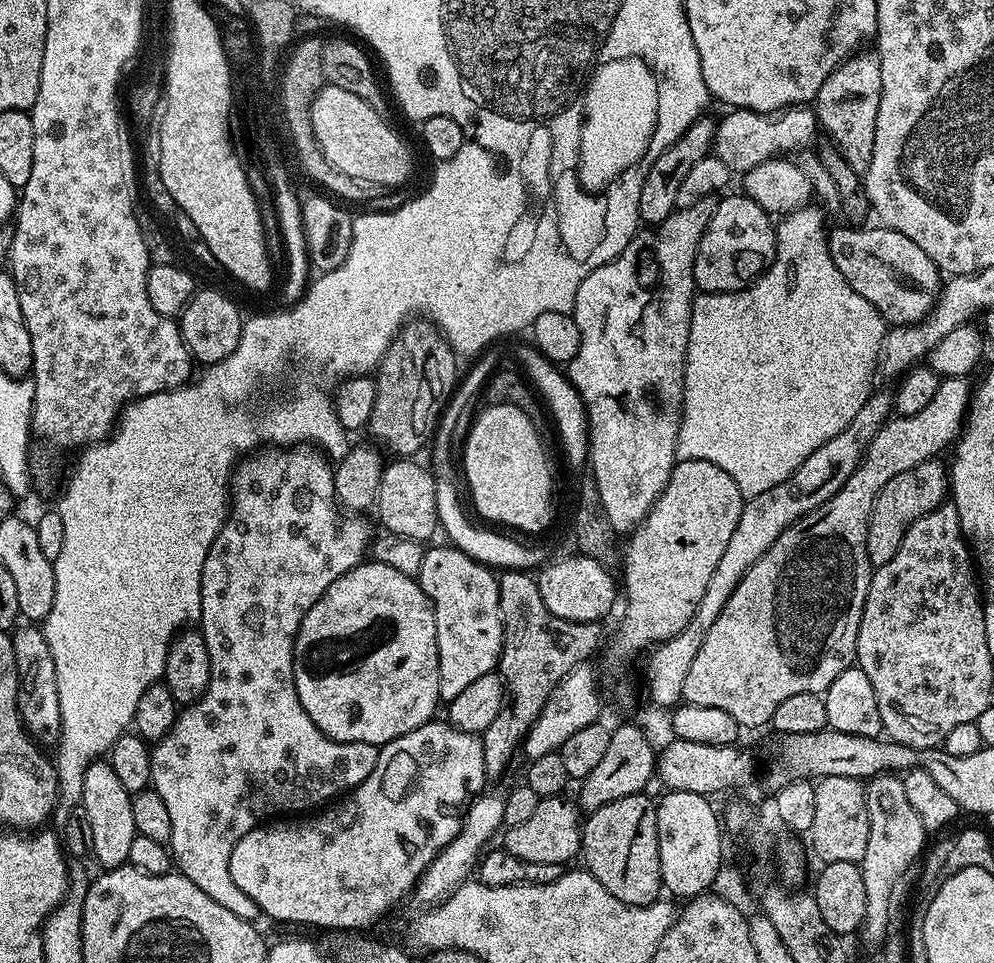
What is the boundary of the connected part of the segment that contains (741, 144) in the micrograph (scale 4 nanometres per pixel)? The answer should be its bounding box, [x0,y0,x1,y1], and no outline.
[712,106,818,174]

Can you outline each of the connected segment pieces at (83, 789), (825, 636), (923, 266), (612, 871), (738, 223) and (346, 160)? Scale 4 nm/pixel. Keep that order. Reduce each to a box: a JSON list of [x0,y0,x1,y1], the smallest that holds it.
[[79,758,136,869],[682,376,974,730],[828,226,942,325],[580,794,661,906],[694,194,776,293],[310,83,412,190]]

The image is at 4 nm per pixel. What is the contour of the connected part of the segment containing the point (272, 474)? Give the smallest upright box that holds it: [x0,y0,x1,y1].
[151,446,380,921]

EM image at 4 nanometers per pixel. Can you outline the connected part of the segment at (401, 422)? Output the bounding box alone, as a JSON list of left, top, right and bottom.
[367,318,458,458]

